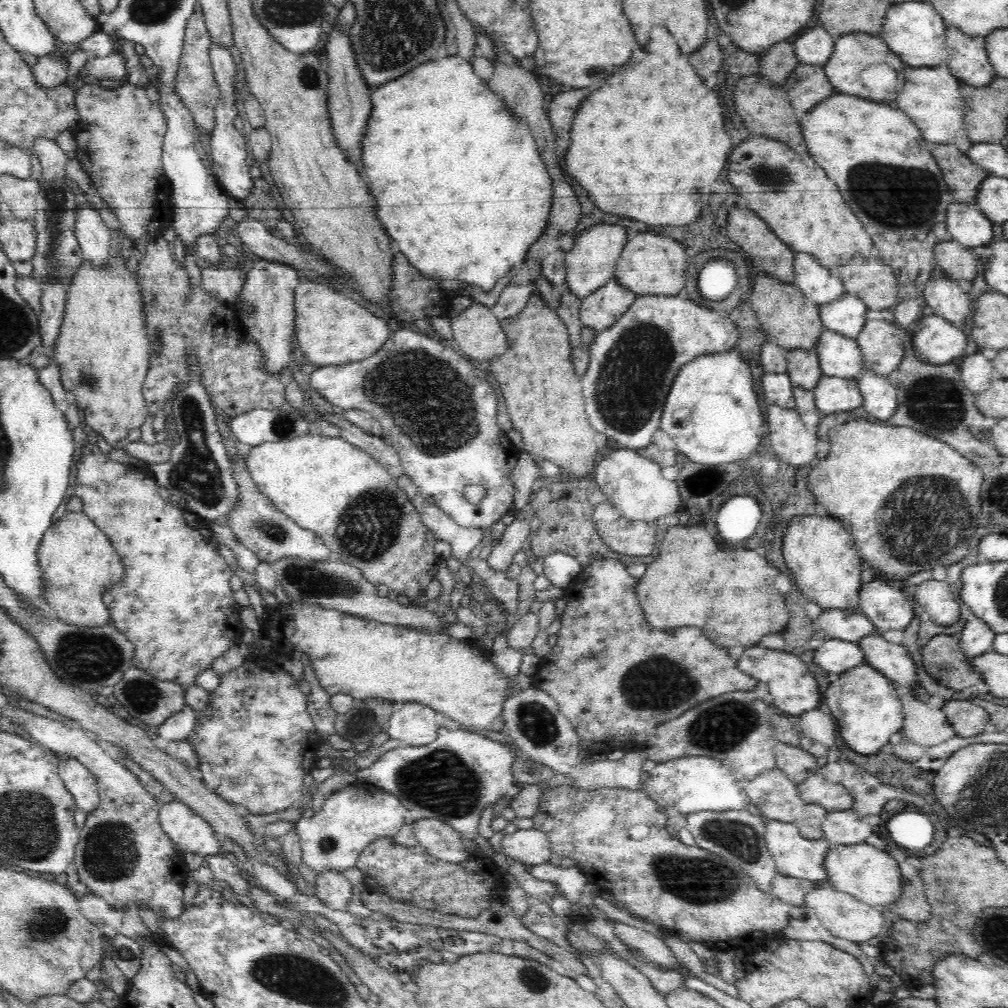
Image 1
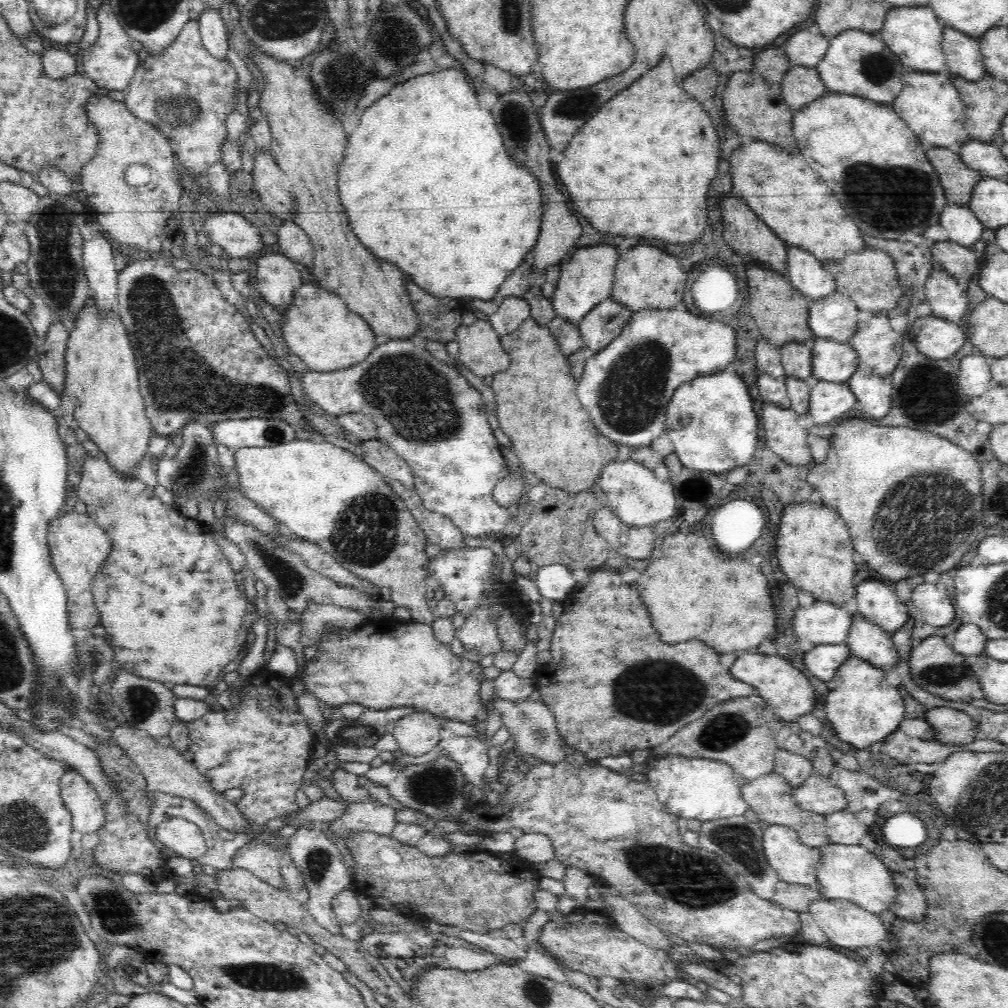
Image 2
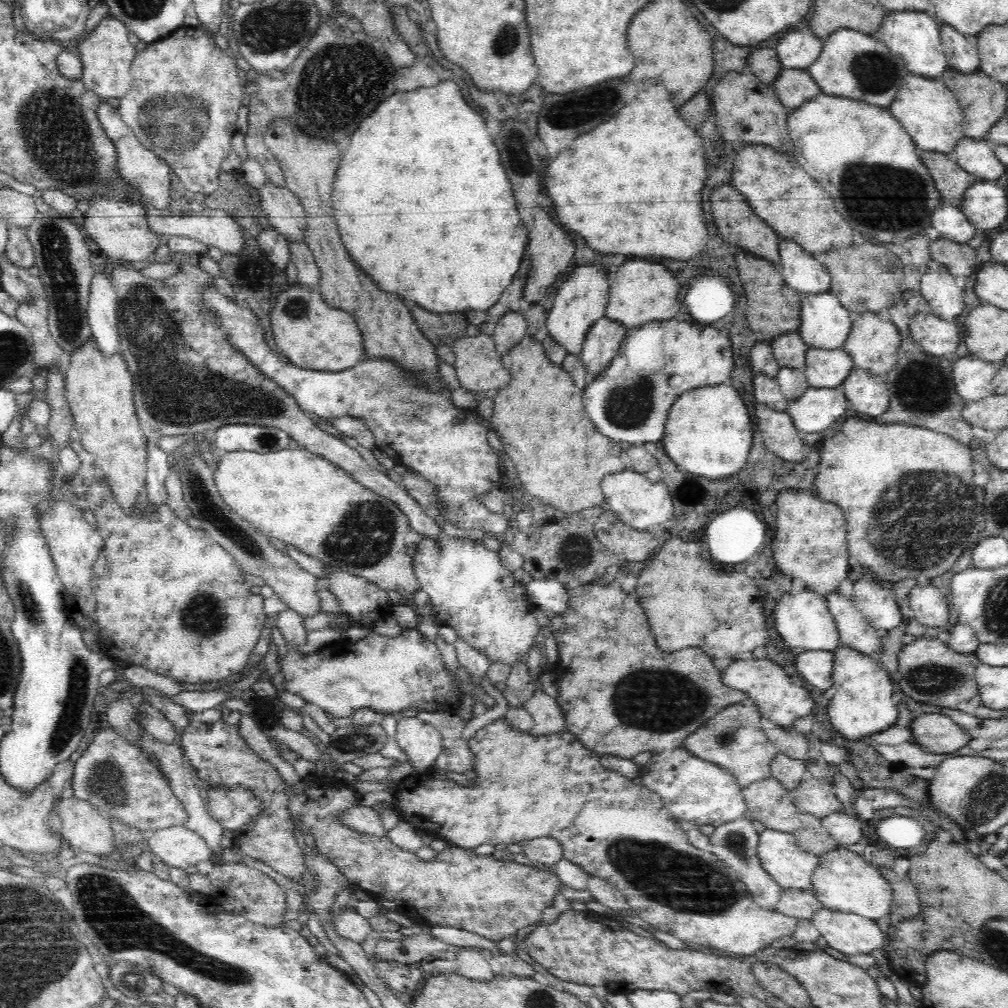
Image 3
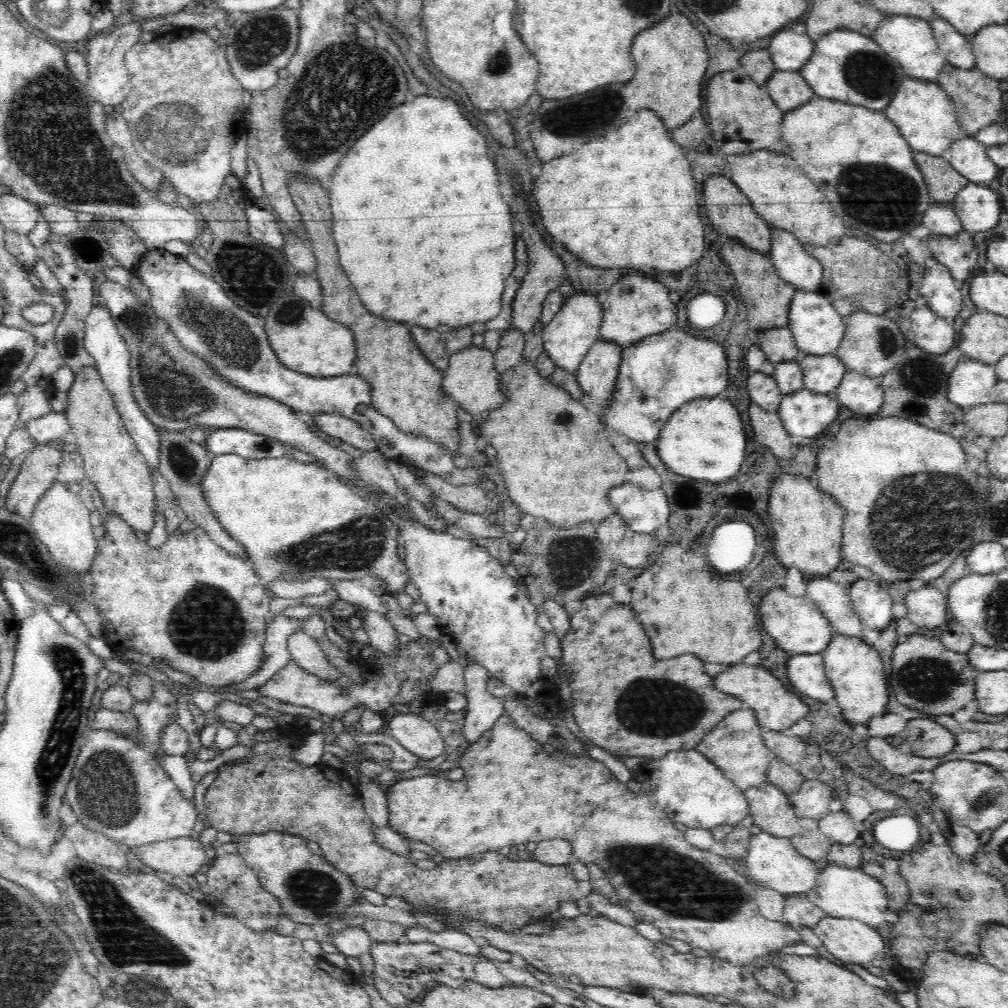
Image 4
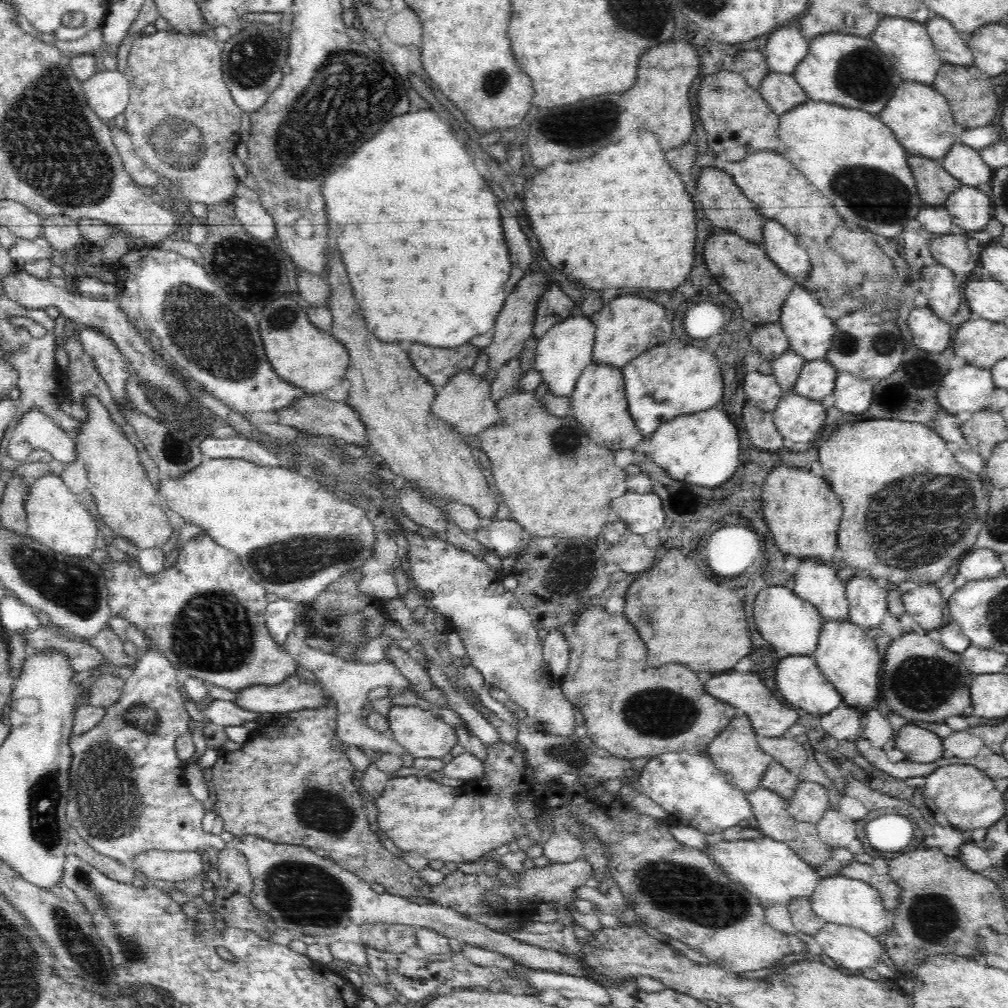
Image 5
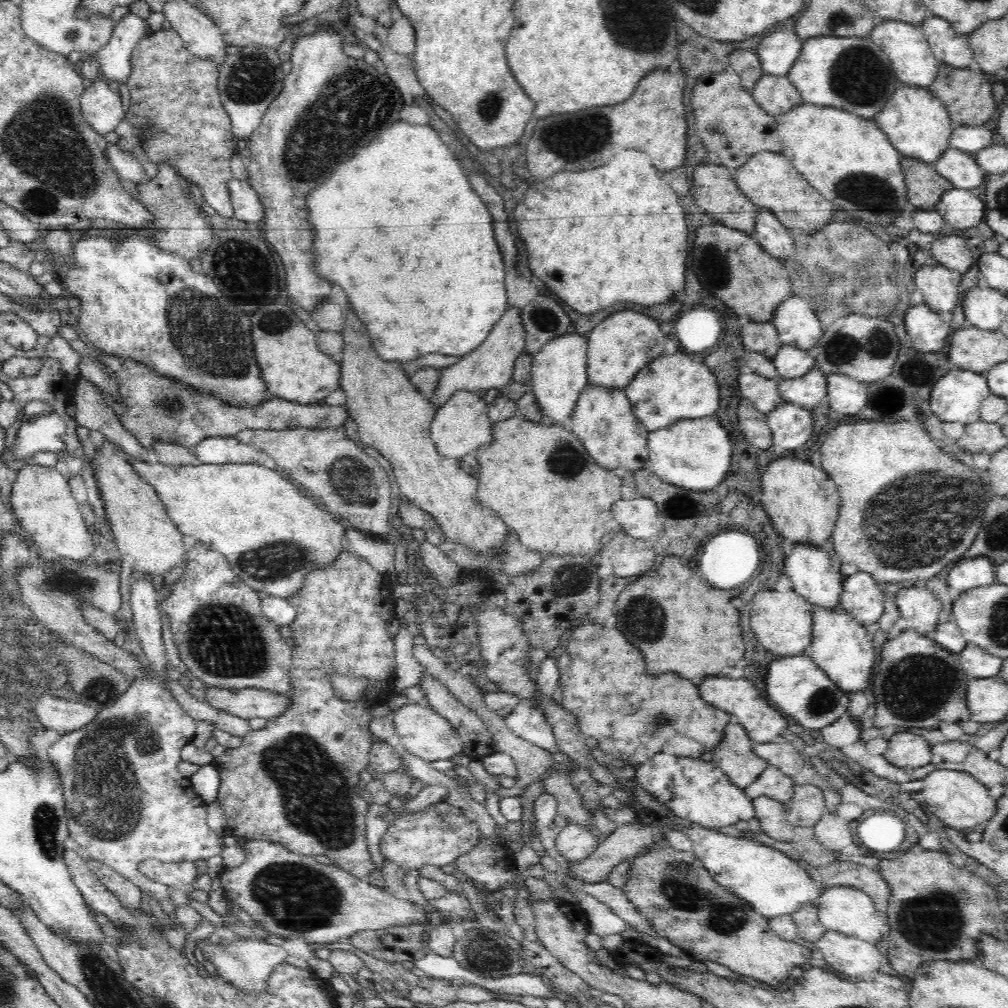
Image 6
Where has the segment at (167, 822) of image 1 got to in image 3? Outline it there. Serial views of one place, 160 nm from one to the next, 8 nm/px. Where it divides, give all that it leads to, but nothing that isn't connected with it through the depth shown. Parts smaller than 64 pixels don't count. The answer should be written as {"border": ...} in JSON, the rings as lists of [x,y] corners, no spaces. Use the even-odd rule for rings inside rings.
{"border":[[[173,826],[152,832],[146,837],[146,845],[152,855],[156,855],[155,860],[186,871],[208,861],[213,854],[204,838],[186,826]]]}

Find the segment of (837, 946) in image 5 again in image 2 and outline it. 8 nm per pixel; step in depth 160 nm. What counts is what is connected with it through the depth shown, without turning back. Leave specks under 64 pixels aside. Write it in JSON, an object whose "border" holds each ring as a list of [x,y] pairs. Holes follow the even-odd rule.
{"border":[[[822,898],[810,904],[809,913],[829,940],[844,949],[863,950],[889,936],[888,930],[882,925],[882,920],[877,914],[872,914],[853,902]]]}

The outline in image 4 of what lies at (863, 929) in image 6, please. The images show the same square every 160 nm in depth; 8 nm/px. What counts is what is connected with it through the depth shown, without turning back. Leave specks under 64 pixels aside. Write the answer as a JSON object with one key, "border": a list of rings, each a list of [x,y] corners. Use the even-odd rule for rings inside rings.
{"border":[[[828,865],[827,868],[819,871],[815,888],[810,890],[806,896],[827,916],[860,920],[875,929],[882,922],[895,923],[898,920],[898,915],[888,908],[888,894],[884,885],[876,878],[864,874],[858,867]]]}

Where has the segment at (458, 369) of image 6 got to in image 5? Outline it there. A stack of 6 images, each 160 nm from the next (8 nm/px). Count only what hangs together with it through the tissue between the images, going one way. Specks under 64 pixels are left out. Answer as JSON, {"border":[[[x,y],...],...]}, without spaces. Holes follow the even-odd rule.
{"border":[[[540,270],[529,271],[522,279],[518,281],[515,289],[507,295],[504,306],[500,309],[493,326],[492,342],[484,347],[481,351],[488,356],[488,367],[492,370],[500,371],[508,362],[515,360],[523,352],[525,344],[533,337],[533,326],[535,319],[535,310],[538,299],[547,289],[550,281]]]}

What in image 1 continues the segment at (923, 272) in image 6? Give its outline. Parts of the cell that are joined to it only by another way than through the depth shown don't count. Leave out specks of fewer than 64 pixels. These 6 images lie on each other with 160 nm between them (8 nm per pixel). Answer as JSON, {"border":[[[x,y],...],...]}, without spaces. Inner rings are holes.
{"border":[[[945,275],[932,278],[925,284],[921,301],[932,308],[934,315],[955,324],[958,320],[964,322],[974,306],[968,293],[964,293],[954,279]]]}

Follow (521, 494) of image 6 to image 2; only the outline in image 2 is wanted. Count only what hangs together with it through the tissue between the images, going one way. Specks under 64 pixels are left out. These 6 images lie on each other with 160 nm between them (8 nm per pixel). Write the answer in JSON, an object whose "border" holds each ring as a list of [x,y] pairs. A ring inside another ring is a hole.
{"border":[[[531,316],[513,334],[501,338],[502,349],[510,357],[511,366],[489,379],[495,392],[498,426],[513,446],[522,470],[531,481],[542,481],[552,488],[578,495],[592,489],[606,464],[618,456],[616,442],[600,434],[582,404],[576,398],[577,382],[570,374],[568,358],[562,355],[556,337],[547,326],[540,326]]]}

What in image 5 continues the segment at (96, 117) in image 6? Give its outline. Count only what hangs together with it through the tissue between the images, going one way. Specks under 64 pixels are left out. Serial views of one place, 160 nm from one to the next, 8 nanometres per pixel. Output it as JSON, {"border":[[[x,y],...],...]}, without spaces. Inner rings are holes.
{"border":[[[116,69],[96,72],[83,81],[82,88],[88,106],[104,121],[114,120],[128,106],[128,79]]]}

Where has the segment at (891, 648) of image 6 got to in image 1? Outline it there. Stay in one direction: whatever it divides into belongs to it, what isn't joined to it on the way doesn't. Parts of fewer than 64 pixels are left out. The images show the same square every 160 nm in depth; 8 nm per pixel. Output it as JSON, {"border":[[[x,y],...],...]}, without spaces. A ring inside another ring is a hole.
{"border":[[[960,633],[936,635],[921,648],[926,674],[954,691],[962,691],[983,680],[959,649],[960,637]]]}

